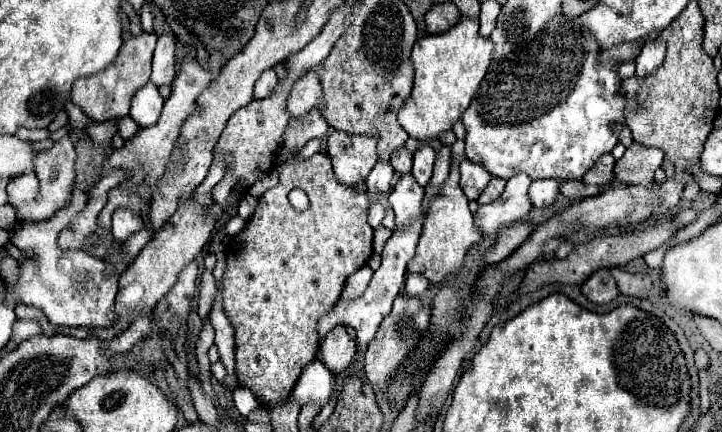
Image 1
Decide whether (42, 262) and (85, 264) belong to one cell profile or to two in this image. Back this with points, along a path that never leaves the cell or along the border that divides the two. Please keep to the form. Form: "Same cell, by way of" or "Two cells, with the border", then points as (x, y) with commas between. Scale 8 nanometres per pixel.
Same cell, by way of (48, 275)

